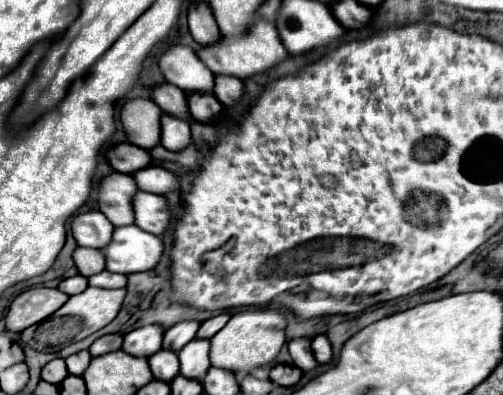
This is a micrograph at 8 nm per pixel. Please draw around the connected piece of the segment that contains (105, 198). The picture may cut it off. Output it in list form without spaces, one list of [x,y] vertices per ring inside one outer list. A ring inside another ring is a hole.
[[[112,171],[110,175],[106,175],[100,181],[98,205],[100,205],[100,211],[106,215],[106,219],[114,227],[134,223],[132,193],[136,193],[136,191],[138,191],[138,187],[136,187],[132,175]]]

